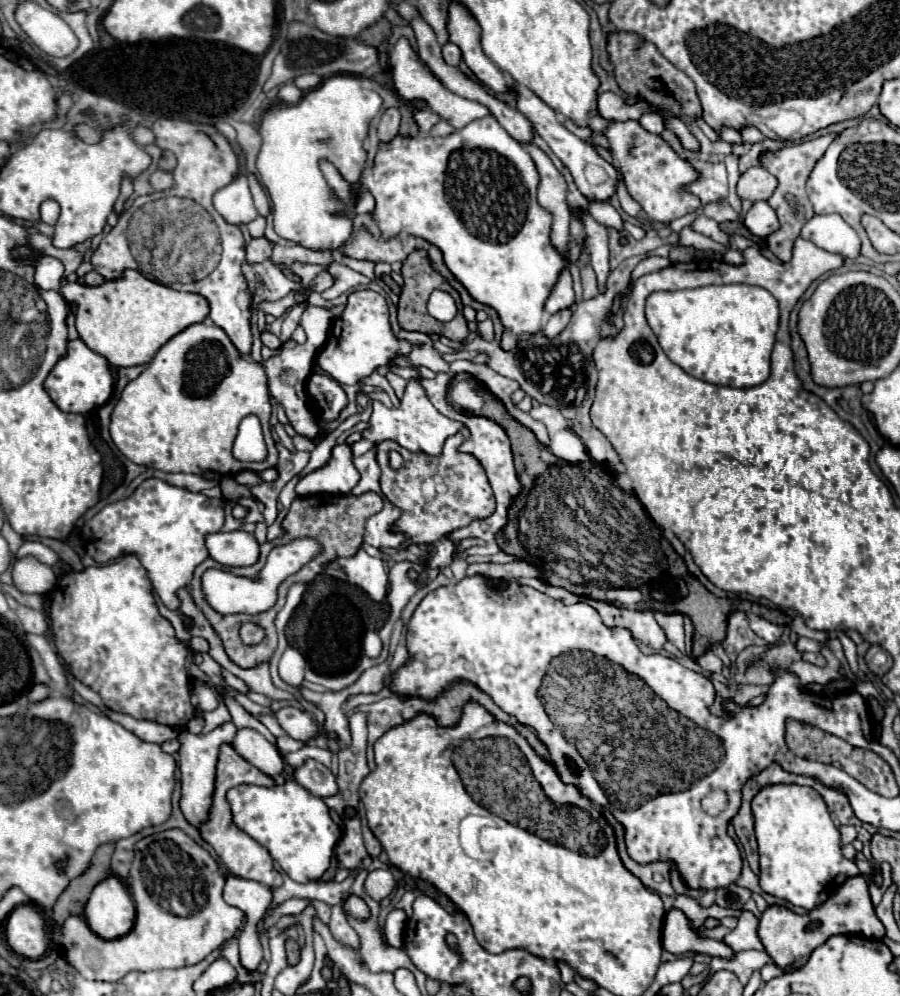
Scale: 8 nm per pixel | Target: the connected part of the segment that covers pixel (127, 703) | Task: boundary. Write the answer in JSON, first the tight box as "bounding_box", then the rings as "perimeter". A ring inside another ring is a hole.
{"bounding_box":[50,556,196,728],"perimeter":[[[124,556],[114,564],[90,566],[84,572],[70,572],[58,580],[50,602],[50,620],[56,640],[56,650],[70,666],[70,672],[84,686],[94,690],[102,702],[116,712],[136,720],[154,720],[172,728],[184,728],[196,716],[190,704],[190,680],[186,668],[188,648],[174,636],[168,620],[158,614],[152,598],[152,584],[136,556]],[[178,698],[188,698],[188,708],[178,710]]]}

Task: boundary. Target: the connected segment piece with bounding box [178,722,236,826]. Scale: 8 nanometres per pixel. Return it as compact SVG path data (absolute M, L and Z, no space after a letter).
M226 722L208 734L182 736L182 748L178 752L180 754L180 774L182 774L180 776L182 780L180 808L192 826L194 826L194 820L202 820L202 816L206 816L206 808L210 808L210 796L214 792L214 772L216 772L220 746L230 744L234 736L236 736L236 726L232 722Z

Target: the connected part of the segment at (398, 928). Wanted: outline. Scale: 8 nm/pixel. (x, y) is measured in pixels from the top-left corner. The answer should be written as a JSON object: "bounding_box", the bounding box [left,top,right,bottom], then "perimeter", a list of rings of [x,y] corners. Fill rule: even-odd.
{"bounding_box":[384,910,406,948],"perimeter":[[[392,910],[384,922],[384,936],[390,946],[402,948],[404,944],[404,924],[406,924],[406,914],[402,910]]]}

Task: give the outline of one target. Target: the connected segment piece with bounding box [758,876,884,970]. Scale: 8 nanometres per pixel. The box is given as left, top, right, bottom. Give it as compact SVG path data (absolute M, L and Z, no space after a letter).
M854 876L846 880L846 884L830 900L826 900L826 904L820 904L818 908L802 916L790 912L784 906L768 906L758 924L758 938L762 940L766 954L782 970L802 968L808 962L810 954L836 934L862 934L870 940L884 938L884 926L874 914L864 876Z

